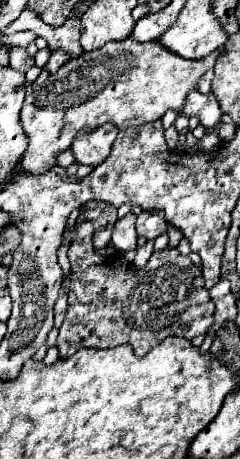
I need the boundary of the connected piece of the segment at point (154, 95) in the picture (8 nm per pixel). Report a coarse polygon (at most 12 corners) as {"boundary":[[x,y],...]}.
{"boundary":[[158,40],[82,52],[26,88],[20,168],[50,170],[80,130],[180,112],[214,66]]}

